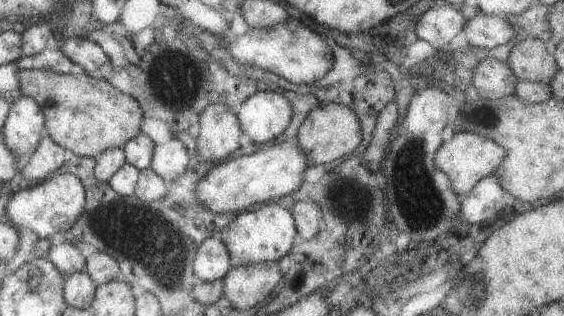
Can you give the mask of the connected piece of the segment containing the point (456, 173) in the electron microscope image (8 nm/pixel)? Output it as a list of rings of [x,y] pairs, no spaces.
[[[460,131],[454,133],[447,141],[439,145],[439,149],[433,156],[433,167],[447,175],[453,193],[461,197],[467,194],[480,179],[493,174],[495,167],[503,159],[503,153],[505,151],[499,145],[493,143],[491,139],[481,137],[477,133]]]

